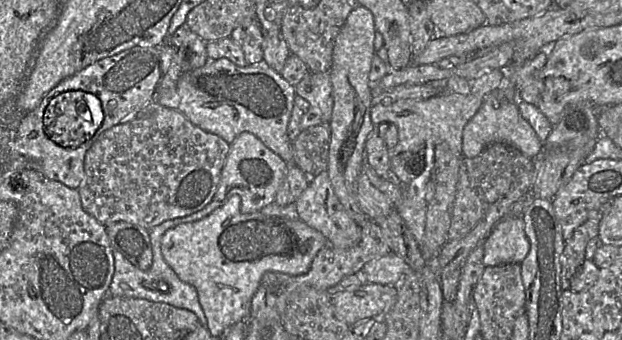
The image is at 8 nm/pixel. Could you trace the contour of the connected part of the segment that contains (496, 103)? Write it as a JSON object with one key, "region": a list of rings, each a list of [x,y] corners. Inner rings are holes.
{"region":[[[503,83],[487,96],[481,108],[465,126],[462,135],[464,158],[478,157],[492,143],[506,143],[530,158],[541,156],[543,153],[545,144],[540,141],[532,126],[521,115],[518,101],[507,99],[504,93],[506,87],[508,86]]]}

